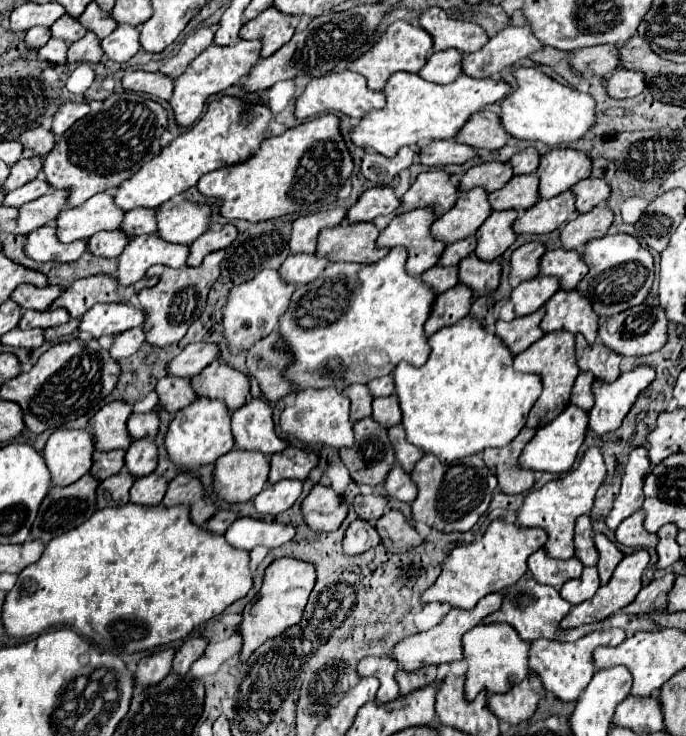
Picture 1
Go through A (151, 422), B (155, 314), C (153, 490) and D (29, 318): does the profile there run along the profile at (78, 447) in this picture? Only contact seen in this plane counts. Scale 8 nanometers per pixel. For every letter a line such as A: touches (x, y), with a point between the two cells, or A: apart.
A: apart
B: apart
C: apart
D: apart

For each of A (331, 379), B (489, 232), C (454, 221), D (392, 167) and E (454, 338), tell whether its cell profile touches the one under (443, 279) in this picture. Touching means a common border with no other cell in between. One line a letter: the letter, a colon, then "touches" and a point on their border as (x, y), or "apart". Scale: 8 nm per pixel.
A: touches (427, 286)
B: apart
C: apart
D: apart
E: apart

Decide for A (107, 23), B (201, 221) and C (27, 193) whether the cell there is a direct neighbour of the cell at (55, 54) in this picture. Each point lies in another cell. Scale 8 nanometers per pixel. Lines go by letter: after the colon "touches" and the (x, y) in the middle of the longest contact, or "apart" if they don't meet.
A: apart
B: apart
C: apart

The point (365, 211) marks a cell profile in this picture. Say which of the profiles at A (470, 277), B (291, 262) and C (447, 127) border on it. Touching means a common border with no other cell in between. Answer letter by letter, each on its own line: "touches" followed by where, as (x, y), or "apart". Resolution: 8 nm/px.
A: apart
B: apart
C: apart

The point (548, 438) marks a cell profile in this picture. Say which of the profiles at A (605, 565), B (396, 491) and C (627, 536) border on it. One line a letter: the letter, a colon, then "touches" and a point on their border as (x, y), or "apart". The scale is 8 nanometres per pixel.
A: apart
B: apart
C: apart

